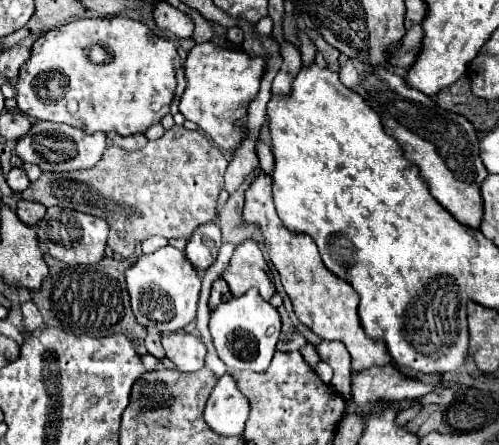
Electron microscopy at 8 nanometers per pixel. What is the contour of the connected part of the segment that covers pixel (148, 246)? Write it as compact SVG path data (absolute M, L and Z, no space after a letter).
M153 236L144 240L142 242L141 247L142 247L143 253L150 254L150 253L153 253L156 249L159 249L161 247L168 245L168 243L169 243L169 240L164 237Z

